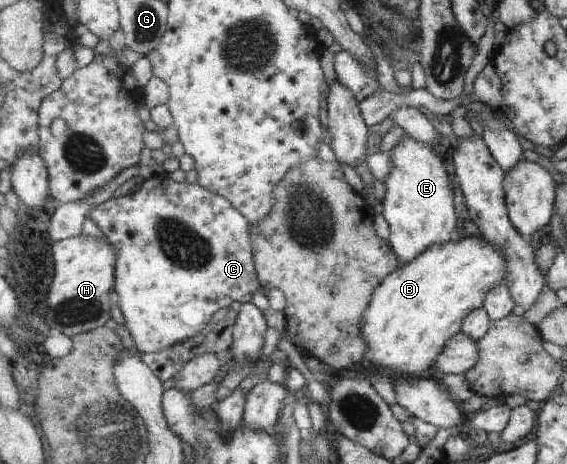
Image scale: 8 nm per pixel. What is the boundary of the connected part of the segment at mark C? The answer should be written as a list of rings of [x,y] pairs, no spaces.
[[[167,173],[164,175],[154,174],[143,181],[138,191],[120,197],[111,197],[108,201],[96,206],[95,209],[92,209],[89,218],[101,230],[107,240],[114,244],[116,251],[118,251],[117,282],[115,285],[118,305],[123,313],[124,324],[127,326],[136,348],[141,354],[158,353],[158,351],[164,351],[168,347],[177,346],[178,343],[188,341],[190,337],[194,337],[200,331],[204,331],[206,325],[214,319],[217,311],[222,308],[230,308],[230,305],[236,303],[236,301],[242,304],[250,303],[252,295],[261,286],[253,256],[253,237],[250,220],[246,219],[246,216],[242,215],[242,212],[238,211],[234,204],[230,203],[229,199],[224,199],[221,195],[214,195],[210,188],[202,187],[197,182],[194,184],[184,181],[176,182],[172,177],[168,177]]]

